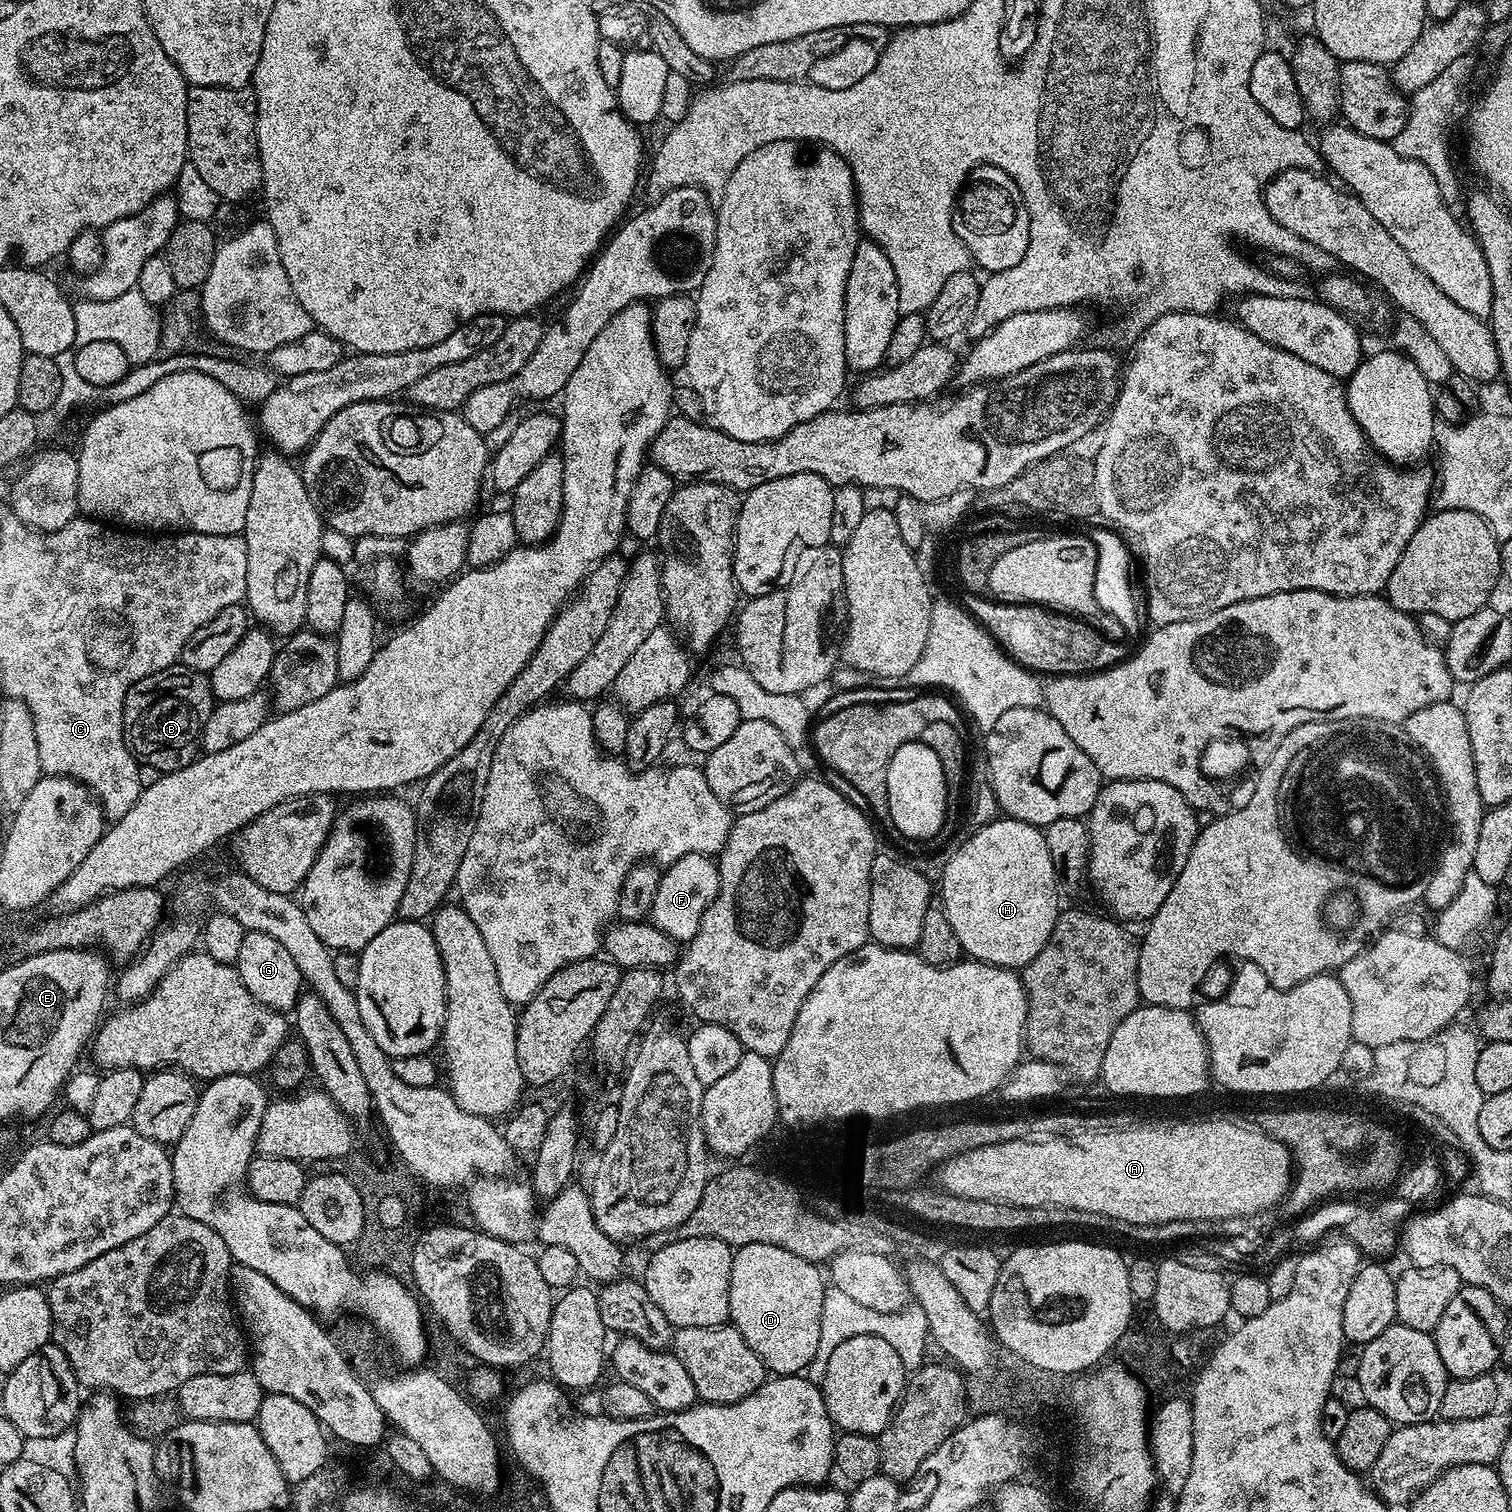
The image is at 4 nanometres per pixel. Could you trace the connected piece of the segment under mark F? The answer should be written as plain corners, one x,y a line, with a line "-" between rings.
695,852
678,858
663,869
658,894
650,913
651,923
661,928
671,940
687,942
698,934
706,910
720,889
720,869
710,856

